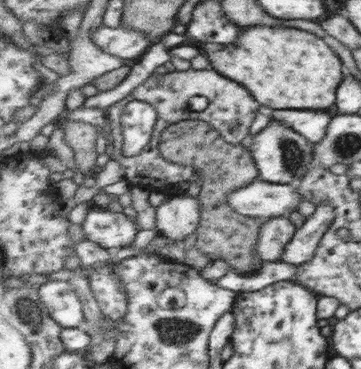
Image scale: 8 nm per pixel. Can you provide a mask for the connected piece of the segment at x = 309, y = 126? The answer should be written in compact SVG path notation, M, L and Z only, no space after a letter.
M278 109L278 111L274 111L274 117L272 117L270 111L269 114L271 115L271 121L282 121L284 125L288 125L288 128L292 127L296 133L300 133L300 135L307 137L312 143L317 144L322 141L323 137L326 137L328 127L330 127L335 113L331 111L294 111L294 109Z

